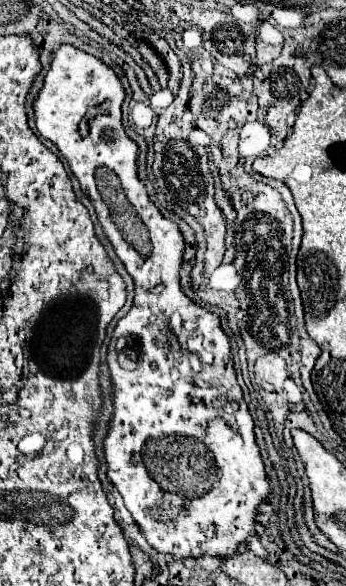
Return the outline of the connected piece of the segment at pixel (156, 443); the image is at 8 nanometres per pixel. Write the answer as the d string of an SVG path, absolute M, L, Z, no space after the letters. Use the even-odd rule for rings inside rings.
M62 44L54 54L44 86L34 102L40 134L54 142L66 158L80 188L90 196L108 240L136 284L134 304L130 312L118 320L108 346L108 366L116 390L114 418L104 440L108 478L122 494L124 506L138 522L146 540L158 552L182 560L206 554L230 556L254 536L258 508L270 498L272 486L254 438L254 420L236 382L230 340L220 328L220 316L198 306L182 292L180 268L186 242L176 222L162 216L138 178L138 144L124 132L122 102L124 86L116 72L100 58L70 44ZM100 168L102 182L114 184L106 196L96 182ZM158 284L164 284L160 294L152 292Z

